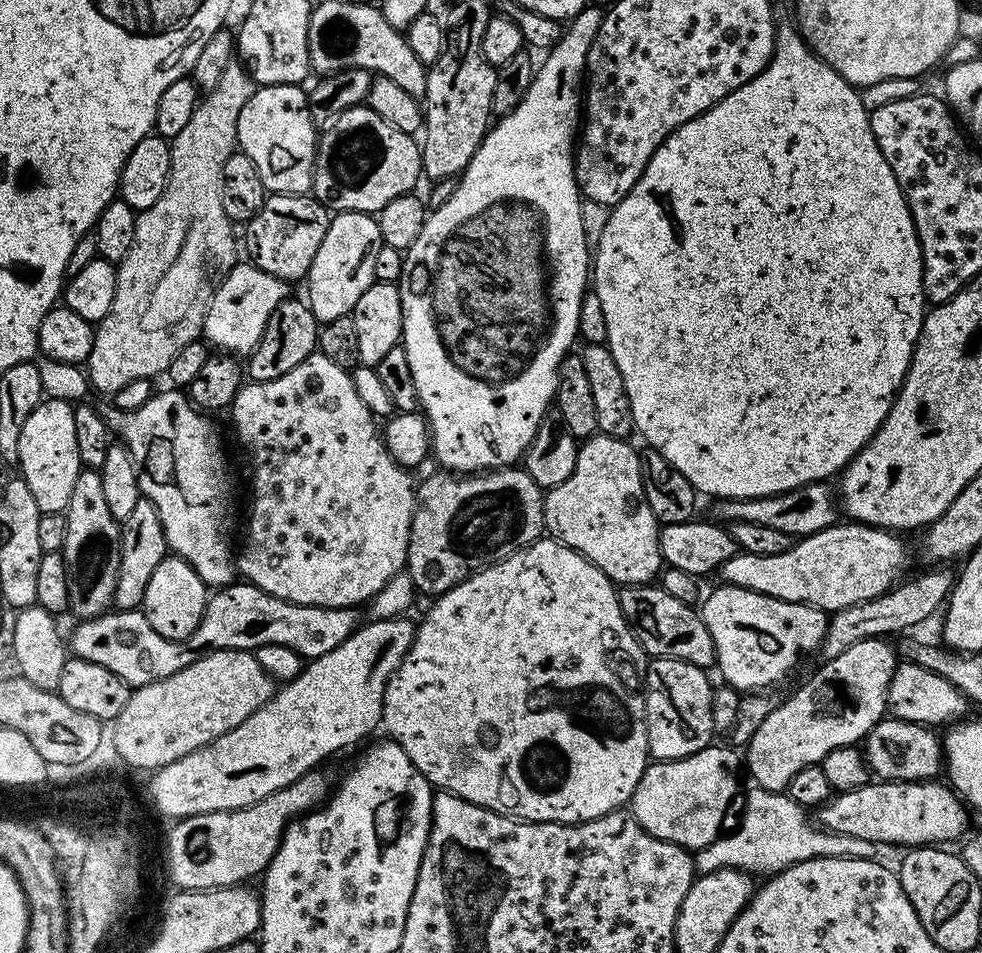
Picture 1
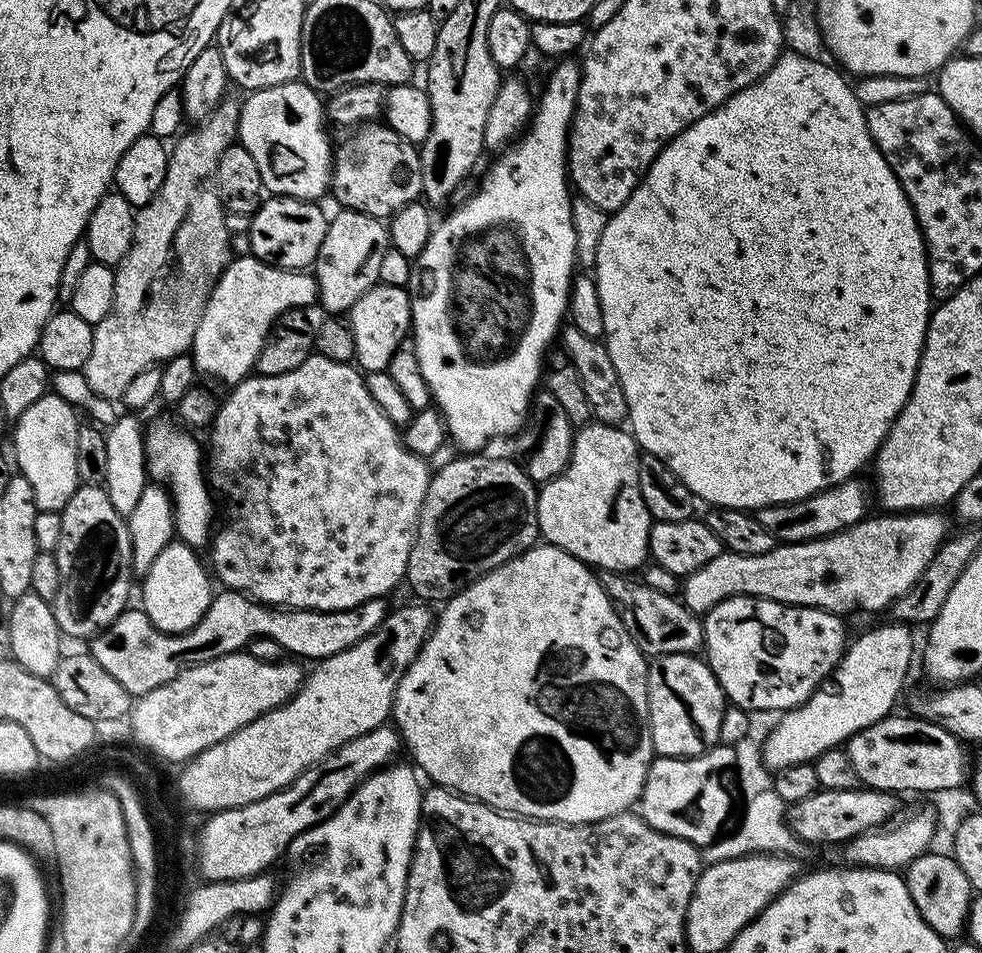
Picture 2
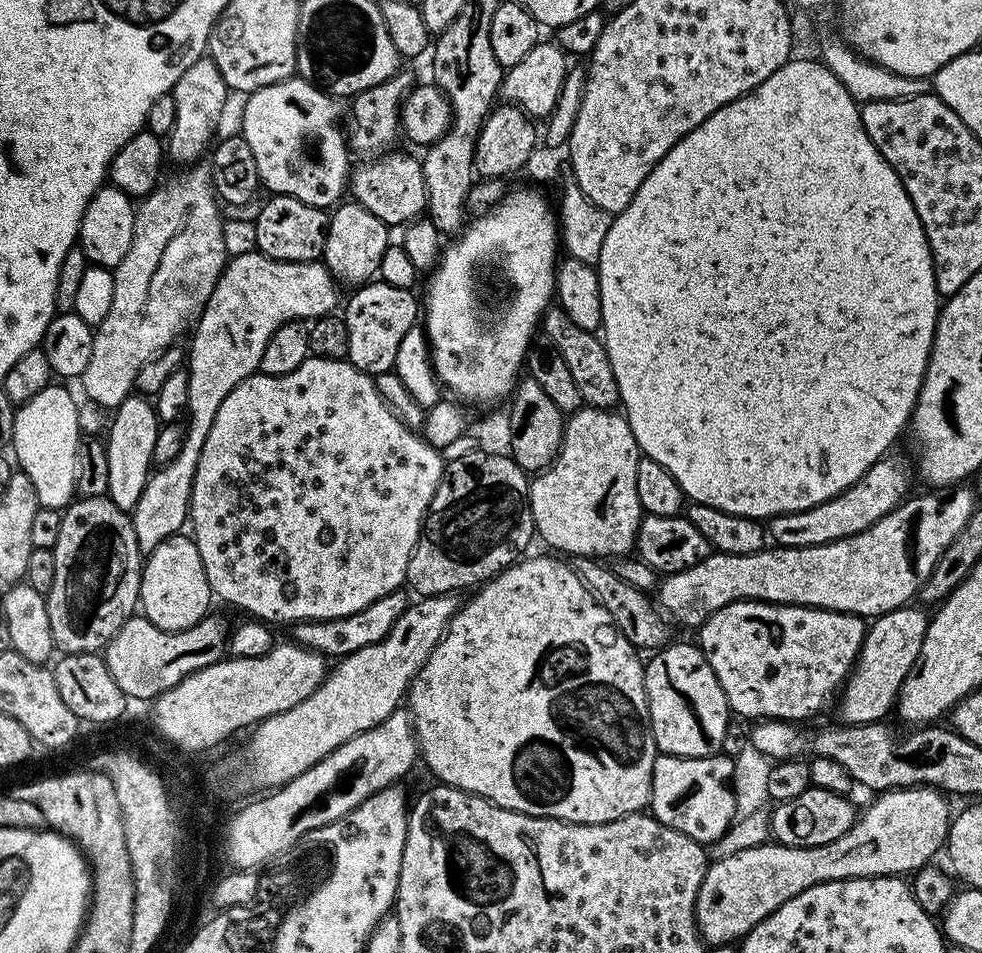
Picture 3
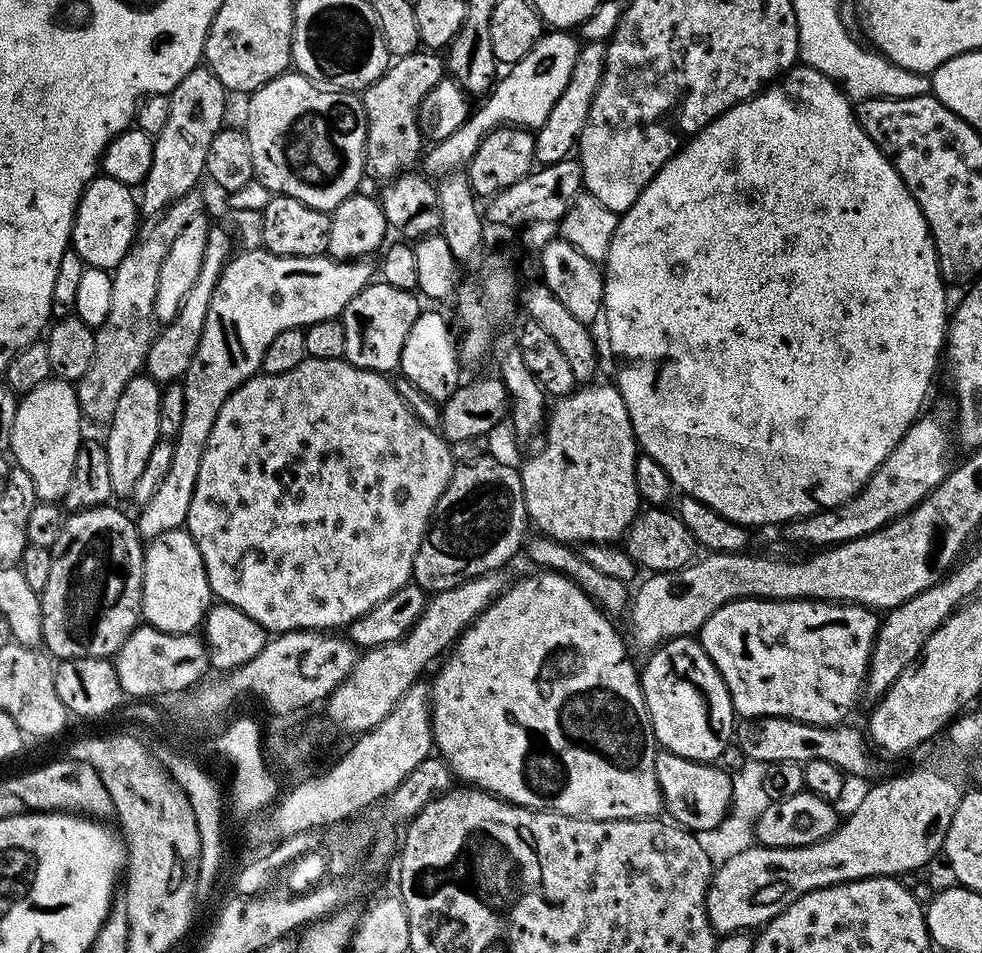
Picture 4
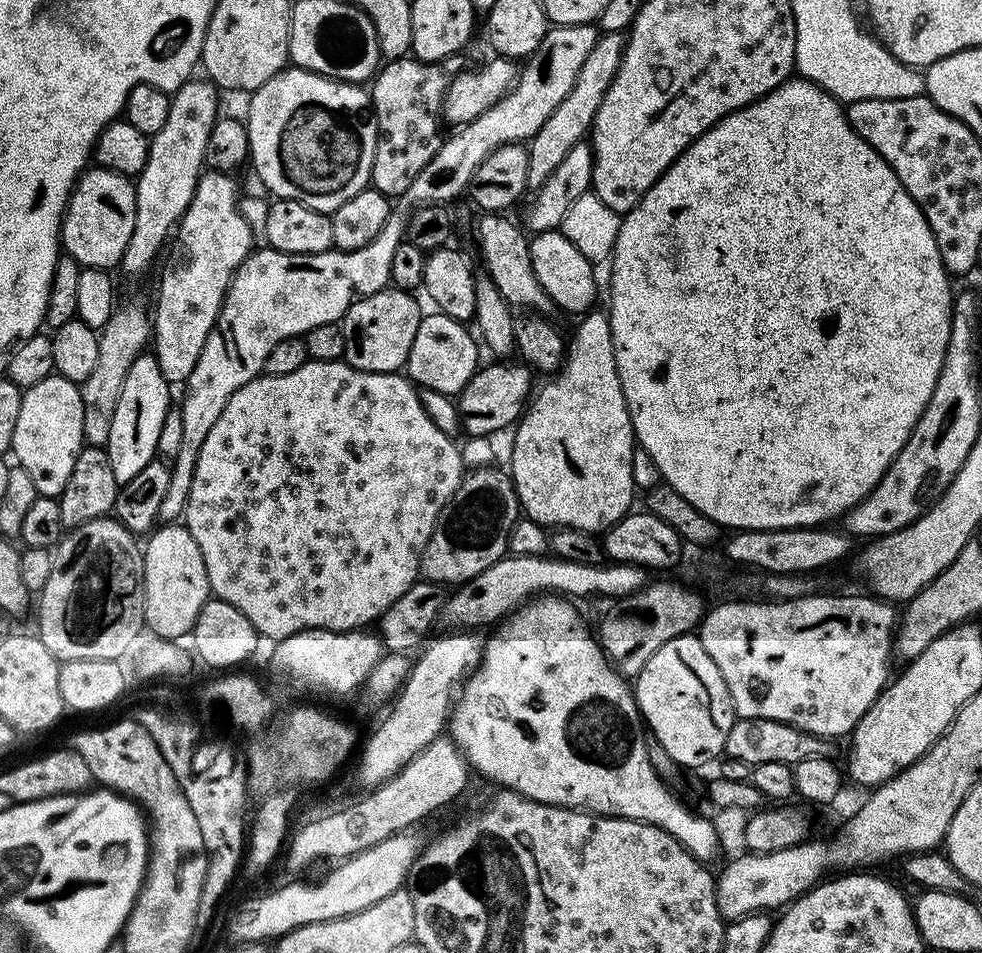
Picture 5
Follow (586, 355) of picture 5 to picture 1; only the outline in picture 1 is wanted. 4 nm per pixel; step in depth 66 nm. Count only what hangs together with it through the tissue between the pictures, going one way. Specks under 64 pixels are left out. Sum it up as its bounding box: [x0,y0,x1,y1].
[544,435,662,586]

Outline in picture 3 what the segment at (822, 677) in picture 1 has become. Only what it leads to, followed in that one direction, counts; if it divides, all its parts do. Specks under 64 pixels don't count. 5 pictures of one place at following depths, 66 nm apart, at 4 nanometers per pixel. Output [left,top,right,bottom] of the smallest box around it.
[838,607,930,724]

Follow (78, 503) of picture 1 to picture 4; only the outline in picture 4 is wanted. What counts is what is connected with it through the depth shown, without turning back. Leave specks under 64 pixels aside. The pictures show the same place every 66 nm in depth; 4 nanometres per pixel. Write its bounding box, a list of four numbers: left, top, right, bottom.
[40,504,146,660]

